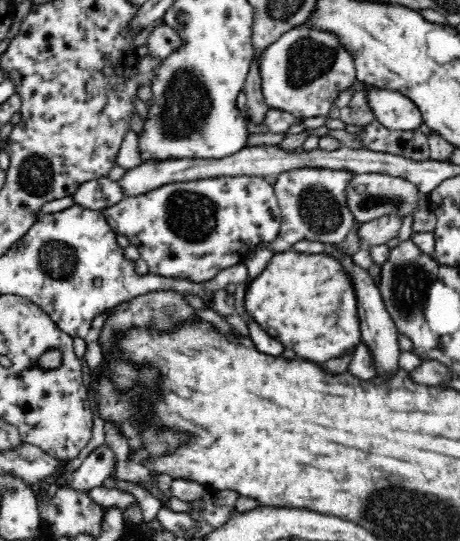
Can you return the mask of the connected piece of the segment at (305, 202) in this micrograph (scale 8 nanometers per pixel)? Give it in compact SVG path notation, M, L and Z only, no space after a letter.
M302 167L278 175L274 193L280 207L281 223L277 237L268 242L269 250L279 254L301 240L341 243L347 238L356 219L347 206L347 187L355 178L351 170Z

